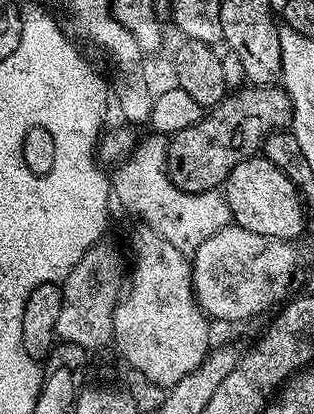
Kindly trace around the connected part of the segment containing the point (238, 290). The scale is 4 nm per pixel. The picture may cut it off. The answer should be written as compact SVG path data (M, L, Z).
M237 224L226 225L204 240L192 253L190 275L194 299L211 319L242 322L258 314L273 298L278 298L294 282L298 250L293 241L276 236L260 236Z

